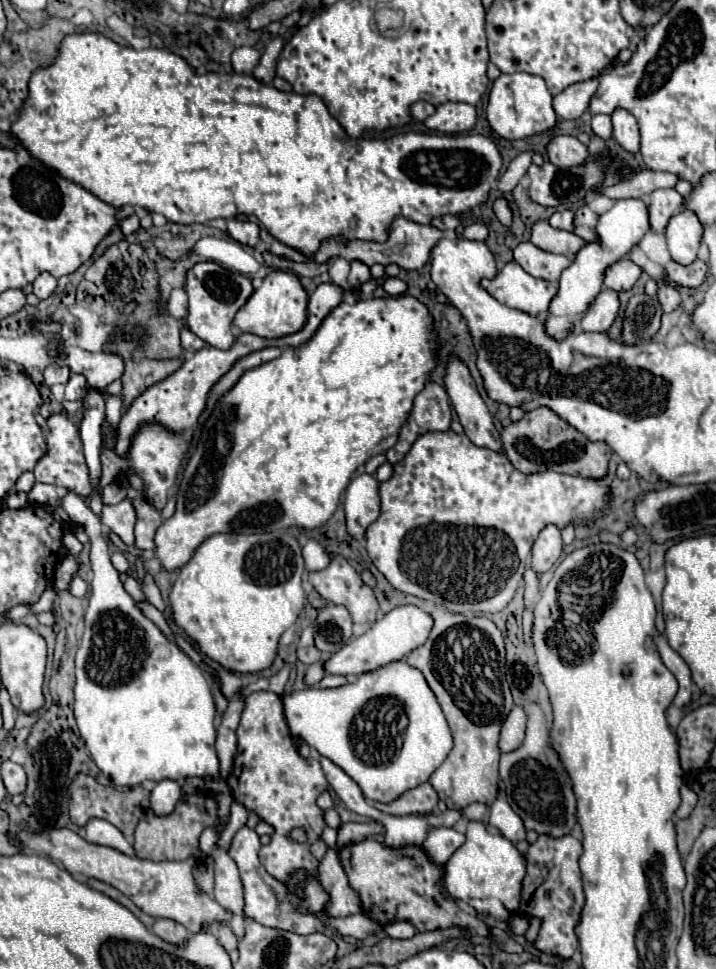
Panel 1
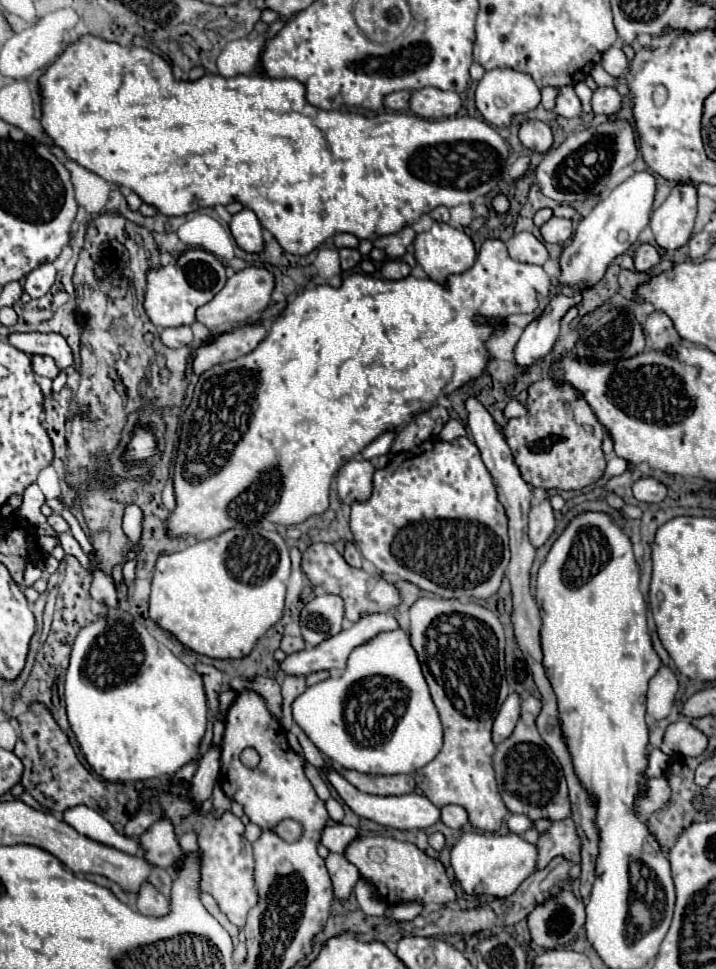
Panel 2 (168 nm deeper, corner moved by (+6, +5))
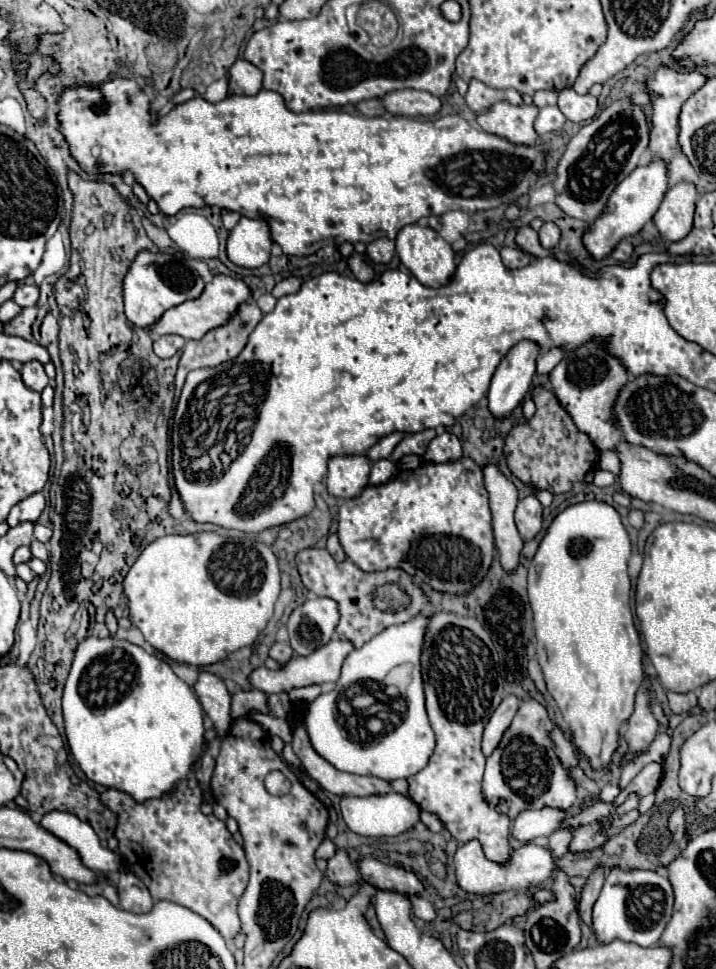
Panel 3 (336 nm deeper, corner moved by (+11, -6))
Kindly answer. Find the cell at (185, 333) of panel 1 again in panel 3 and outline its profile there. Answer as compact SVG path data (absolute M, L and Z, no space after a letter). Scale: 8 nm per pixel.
M161 336L153 342L153 350L159 358L171 358L183 344L185 340L181 336Z

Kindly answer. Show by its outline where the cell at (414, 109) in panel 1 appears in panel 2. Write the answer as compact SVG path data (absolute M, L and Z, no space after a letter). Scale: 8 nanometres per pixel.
M396 91L384 99L384 105L392 111L408 111L410 109L410 91Z

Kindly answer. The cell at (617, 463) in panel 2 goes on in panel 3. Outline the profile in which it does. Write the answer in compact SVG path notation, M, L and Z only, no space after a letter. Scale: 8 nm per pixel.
M595 470L593 472L593 484L595 486L611 486L615 482L615 476L611 472L605 472L605 470Z

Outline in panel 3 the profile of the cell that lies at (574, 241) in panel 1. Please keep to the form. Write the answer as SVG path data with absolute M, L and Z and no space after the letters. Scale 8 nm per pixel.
M545 222L545 224L541 226L541 230L539 230L539 242L541 242L543 248L547 248L547 250L551 250L551 248L555 248L555 246L559 244L559 236L561 236L559 228L557 228L555 224L549 224L549 222Z

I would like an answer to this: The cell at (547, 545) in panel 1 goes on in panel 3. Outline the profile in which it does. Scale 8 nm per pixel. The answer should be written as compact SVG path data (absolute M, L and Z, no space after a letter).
M533 494L519 500L515 510L515 524L525 540L531 540L541 530L541 502Z

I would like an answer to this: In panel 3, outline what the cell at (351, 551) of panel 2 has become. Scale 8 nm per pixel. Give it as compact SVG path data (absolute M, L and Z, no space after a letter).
M329 534L329 536L327 536L327 552L329 552L335 560L339 560L339 562L345 558L345 552L343 552L343 548L341 548L341 544L339 544L337 534Z

